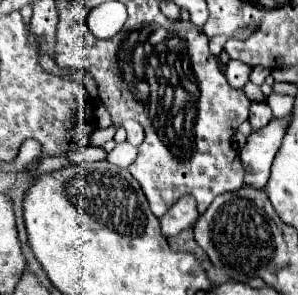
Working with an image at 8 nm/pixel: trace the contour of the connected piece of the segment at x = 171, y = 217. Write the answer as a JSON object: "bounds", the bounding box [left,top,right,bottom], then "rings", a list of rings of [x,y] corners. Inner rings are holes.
{"bounds":[161,194,199,236],"rings":[[[185,194],[181,196],[161,218],[161,234],[163,236],[173,236],[173,234],[179,234],[181,230],[193,226],[199,218],[199,212],[195,208],[195,198]]]}

